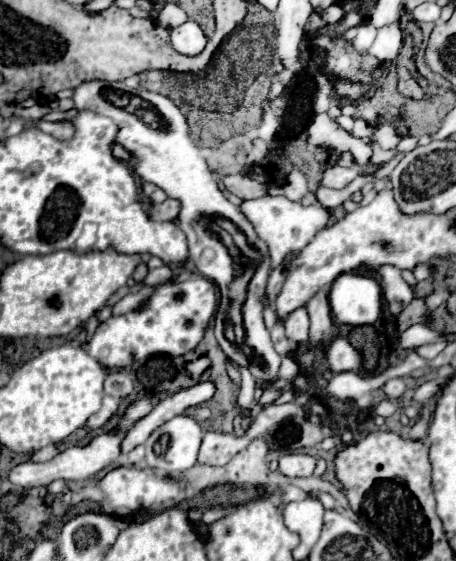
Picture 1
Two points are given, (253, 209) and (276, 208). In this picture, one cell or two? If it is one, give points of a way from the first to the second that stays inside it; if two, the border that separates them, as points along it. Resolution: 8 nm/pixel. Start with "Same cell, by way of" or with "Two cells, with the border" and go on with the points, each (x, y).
Same cell, by way of (266, 204)

